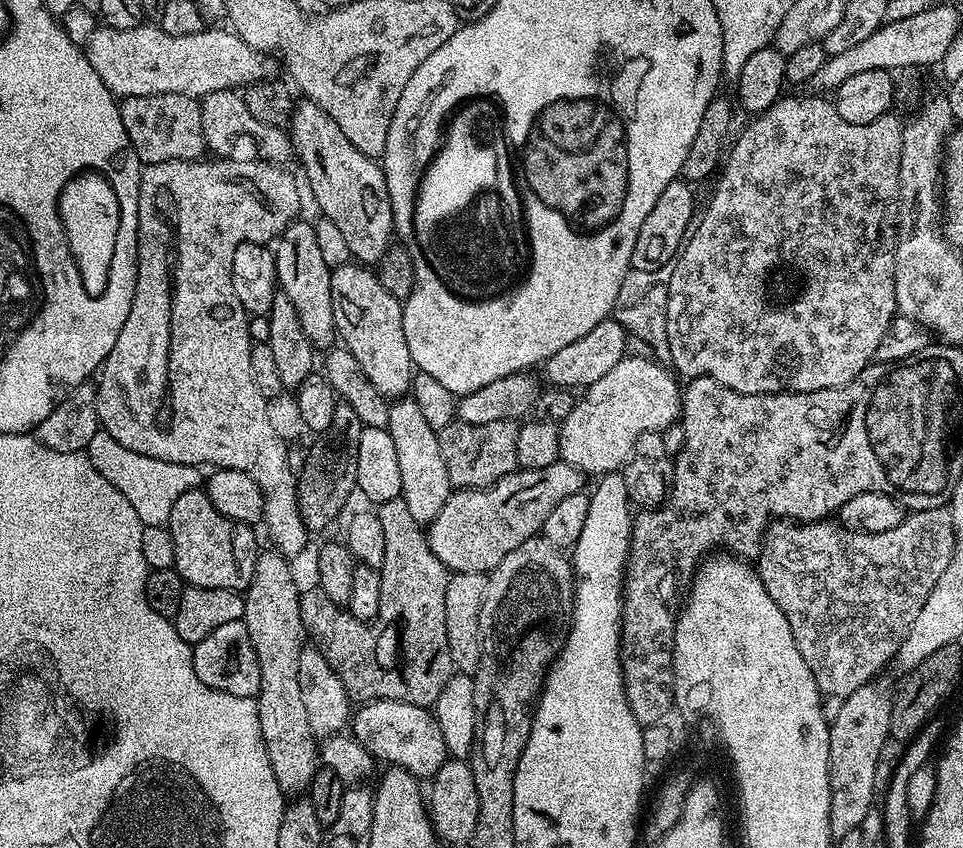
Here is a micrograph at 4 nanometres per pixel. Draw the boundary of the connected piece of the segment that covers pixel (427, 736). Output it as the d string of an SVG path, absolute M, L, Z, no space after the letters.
M369 700L351 713L350 732L366 751L377 761L388 759L389 765L413 772L417 778L432 778L449 759L446 738L442 738L442 726L427 708L419 708L397 700Z

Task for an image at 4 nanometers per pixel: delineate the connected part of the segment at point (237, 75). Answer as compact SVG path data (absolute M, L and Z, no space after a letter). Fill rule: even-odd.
M100 26L87 44L90 66L117 98L167 92L203 98L218 90L240 90L259 81L271 81L276 76L277 57L256 52L231 30L223 32L223 27L208 26L198 34L171 36L159 26L148 27L114 30Z

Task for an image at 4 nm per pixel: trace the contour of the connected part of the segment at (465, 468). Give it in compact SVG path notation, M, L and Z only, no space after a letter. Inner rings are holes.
M458 419L443 428L438 434L438 450L442 454L442 462L446 462L446 474L453 489L489 488L491 484L517 471L519 429L520 424L515 420L474 426Z

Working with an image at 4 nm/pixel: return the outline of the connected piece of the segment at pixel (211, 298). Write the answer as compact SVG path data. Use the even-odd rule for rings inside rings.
M176 160L153 164L143 169L142 179L138 184L136 293L134 294L134 302L130 306L130 314L122 326L122 334L118 334L118 342L114 342L114 350L110 350L110 354L98 369L100 380L97 379L95 385L97 416L100 419L99 427L108 432L110 438L114 438L114 442L122 442L122 446L126 446L126 450L134 450L134 454L146 454L150 458L158 458L162 462L174 462L175 464L194 464L197 466L212 464L208 466L233 468L250 474L250 478L254 478L254 482L258 482L258 486L262 490L262 498L264 499L262 524L263 527L268 527L268 536L272 539L271 547L284 556L295 558L307 546L308 539L310 539L308 528L302 522L302 514L296 497L298 476L294 471L294 464L292 468L291 462L288 461L288 448L284 445L283 438L276 433L276 428L272 425L272 416L268 413L269 401L258 390L258 386L254 386L254 378L250 378L250 350L253 342L248 333L249 315L245 312L242 302L238 302L238 294L234 294L234 282L230 282L230 262L234 262L234 250L238 250L238 246L242 246L242 242L268 244L275 241L280 233L293 223L293 220L289 216L280 216L280 208L276 208L276 188L272 188L272 192L268 192L268 188L264 188L264 192L258 194L258 190L262 190L262 188L256 188L256 180L248 180L248 178L246 178L246 182L222 184L222 186L220 186L220 182L218 184L214 182L214 186L210 182L198 182L202 186L202 194L200 194L202 196L200 202L204 204L202 212L192 214L190 212L192 208L186 208L186 206L180 208L178 206L178 208L172 208L172 214L168 216L166 214L168 206L164 200L166 198L164 188L174 188L174 180L184 180L184 176L194 176L194 172L176 172Z

